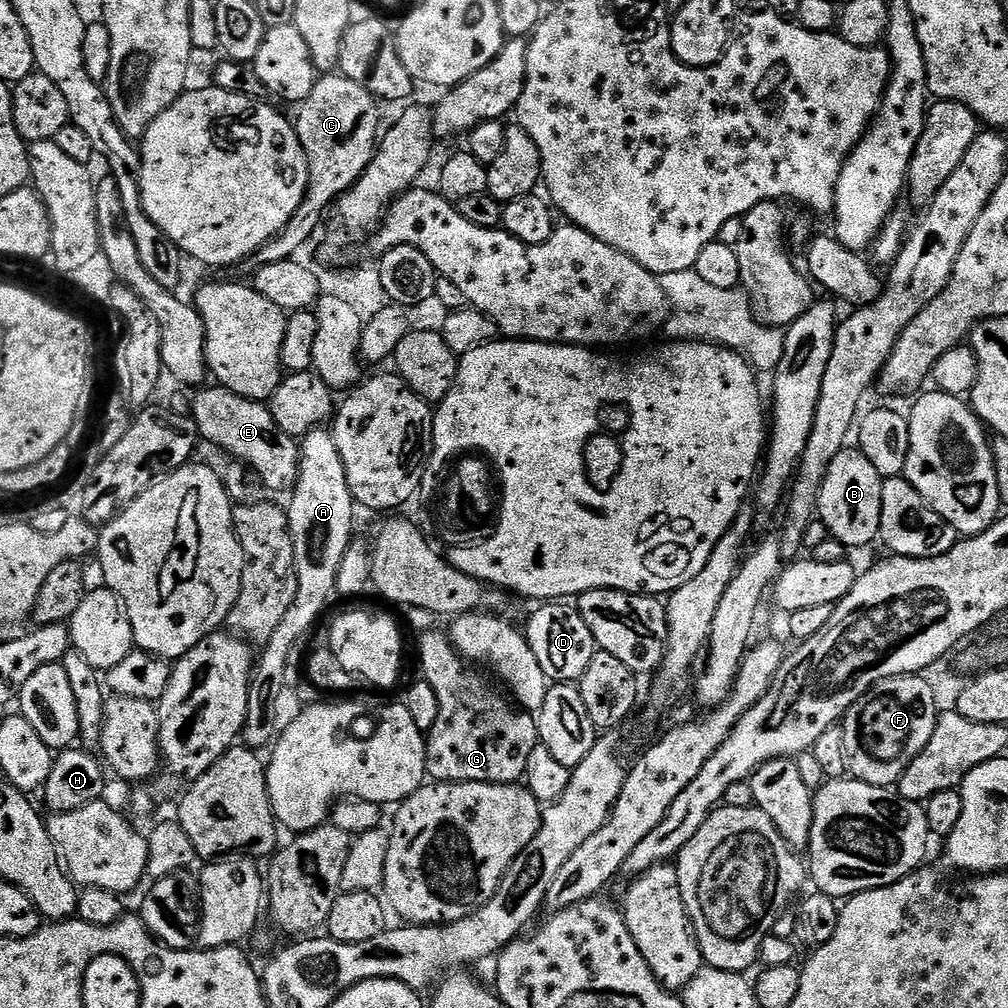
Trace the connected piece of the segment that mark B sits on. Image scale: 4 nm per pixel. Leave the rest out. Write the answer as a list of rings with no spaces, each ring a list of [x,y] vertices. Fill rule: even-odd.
[[[859,450],[842,451],[838,458],[834,458],[834,462],[830,462],[830,470],[822,482],[818,516],[845,549],[860,548],[879,537],[883,485],[884,480],[878,470],[870,466],[868,459]]]

